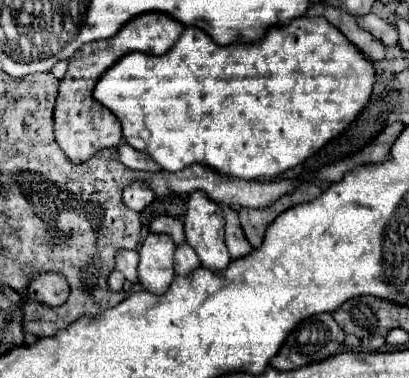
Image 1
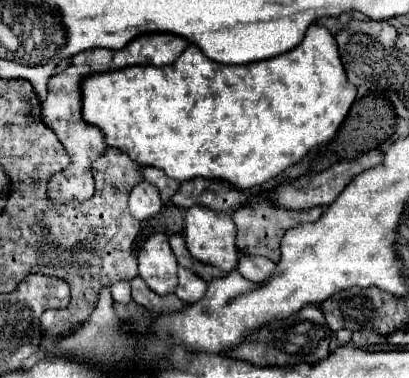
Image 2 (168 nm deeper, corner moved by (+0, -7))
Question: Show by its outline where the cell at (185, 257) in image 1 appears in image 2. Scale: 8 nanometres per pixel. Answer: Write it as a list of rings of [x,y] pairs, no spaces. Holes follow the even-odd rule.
[[[178,267],[178,287],[176,287],[176,295],[186,301],[186,303],[194,303],[198,299],[202,299],[206,291],[206,281],[202,277],[198,277],[194,271],[188,271],[186,267]]]

